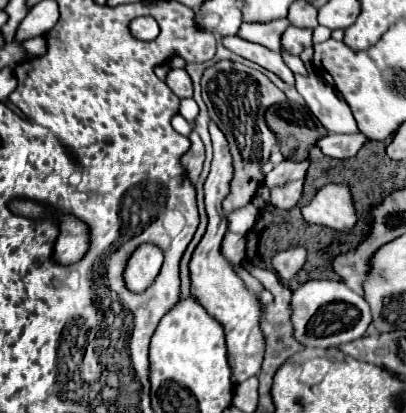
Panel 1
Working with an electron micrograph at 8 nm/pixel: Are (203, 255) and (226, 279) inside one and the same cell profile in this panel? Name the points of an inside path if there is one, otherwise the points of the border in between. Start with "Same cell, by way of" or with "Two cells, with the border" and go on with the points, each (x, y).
Same cell, by way of (211, 278)

